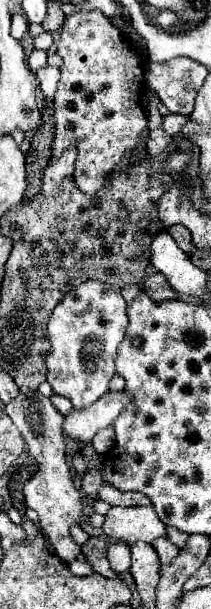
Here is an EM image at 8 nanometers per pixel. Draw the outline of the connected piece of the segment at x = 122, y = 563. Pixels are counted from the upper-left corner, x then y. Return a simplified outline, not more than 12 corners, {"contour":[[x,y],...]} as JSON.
{"contour":[[124,542],[108,546],[110,568],[118,574],[130,568],[130,548]]}

